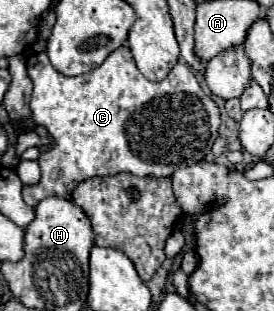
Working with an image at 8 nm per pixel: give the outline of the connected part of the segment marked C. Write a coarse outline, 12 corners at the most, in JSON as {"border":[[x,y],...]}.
{"border":[[129,47],[77,77],[27,59],[31,207],[91,177],[169,177],[203,161],[219,107],[177,63],[139,73]]}

